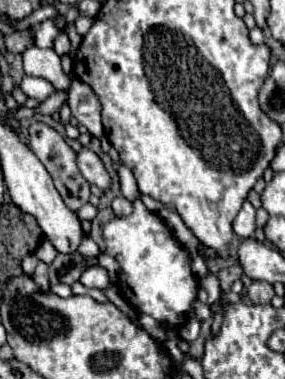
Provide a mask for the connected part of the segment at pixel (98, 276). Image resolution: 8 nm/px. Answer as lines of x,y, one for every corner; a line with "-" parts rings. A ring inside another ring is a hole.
87,264
85,266
85,272
81,274
81,280
79,282
83,286
87,286
87,288
97,288
97,290
113,288
111,278
109,278
107,270
101,264

